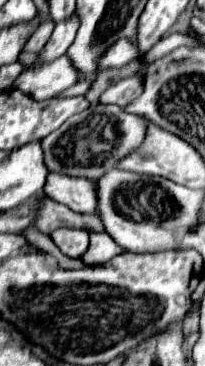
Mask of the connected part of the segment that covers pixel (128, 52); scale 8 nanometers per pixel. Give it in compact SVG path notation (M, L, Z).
M121 38L115 44L111 44L104 54L98 60L97 66L99 70L107 70L107 68L123 68L129 62L141 62L141 70L139 70L139 78L145 78L147 68L151 66L149 62L145 62L143 52L137 48L137 44L133 44L129 38Z

